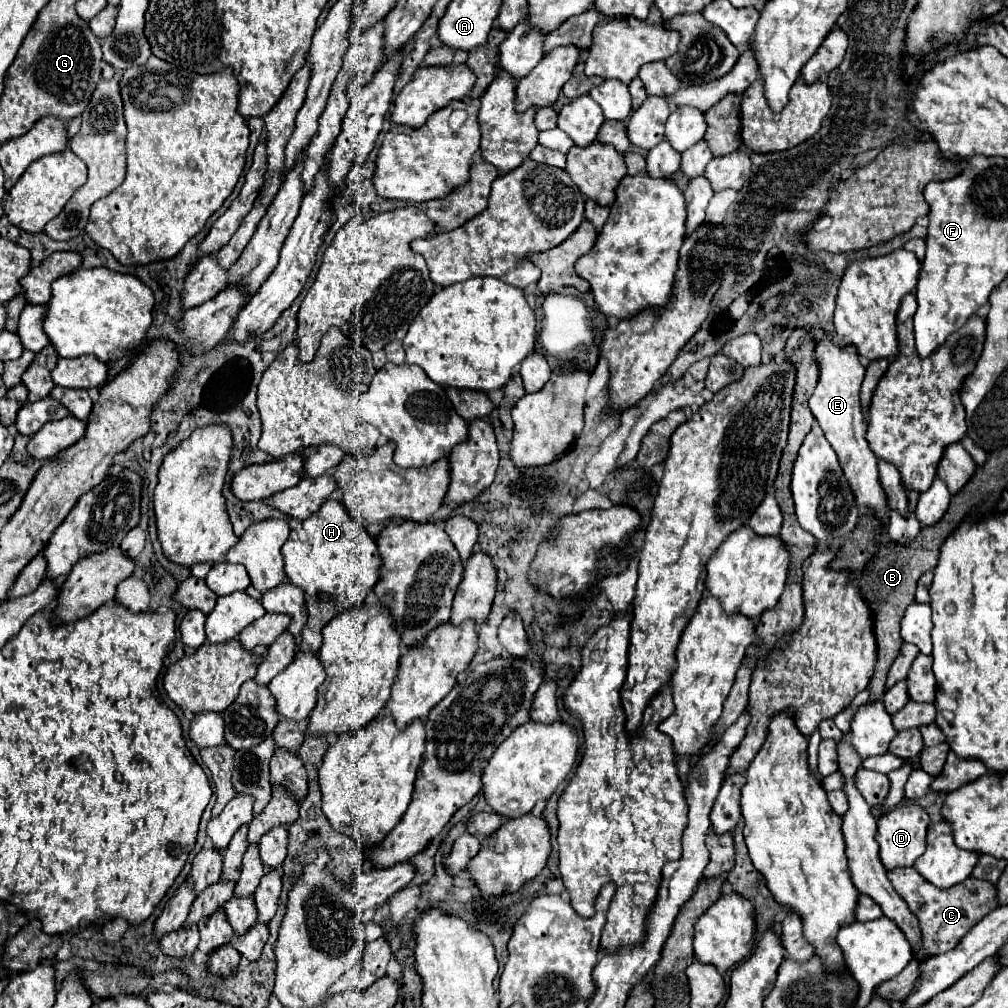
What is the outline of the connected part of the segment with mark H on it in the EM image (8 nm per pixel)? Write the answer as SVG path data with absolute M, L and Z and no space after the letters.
M326 500L318 512L302 520L300 530L292 530L282 546L288 580L306 592L308 622L302 628L302 652L318 652L322 646L322 628L342 610L362 604L368 590L378 582L380 556L372 536L346 514L338 500Z

